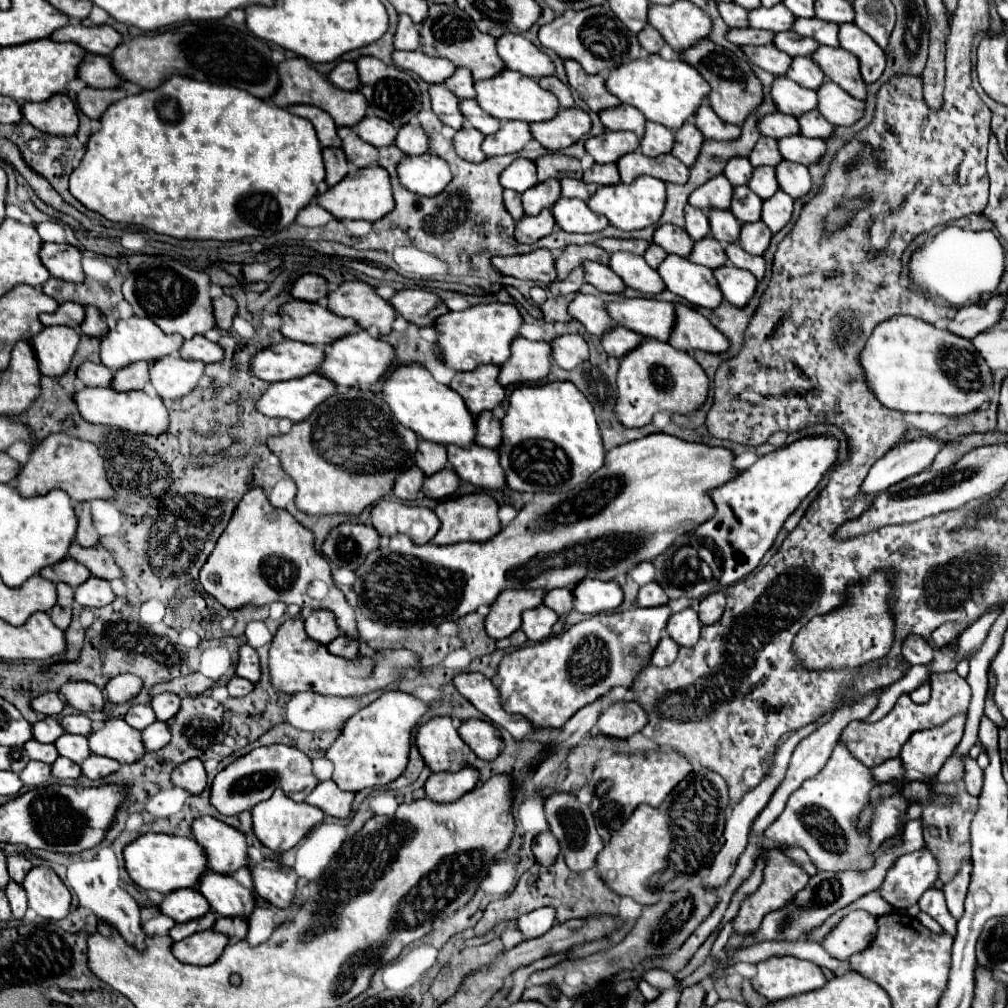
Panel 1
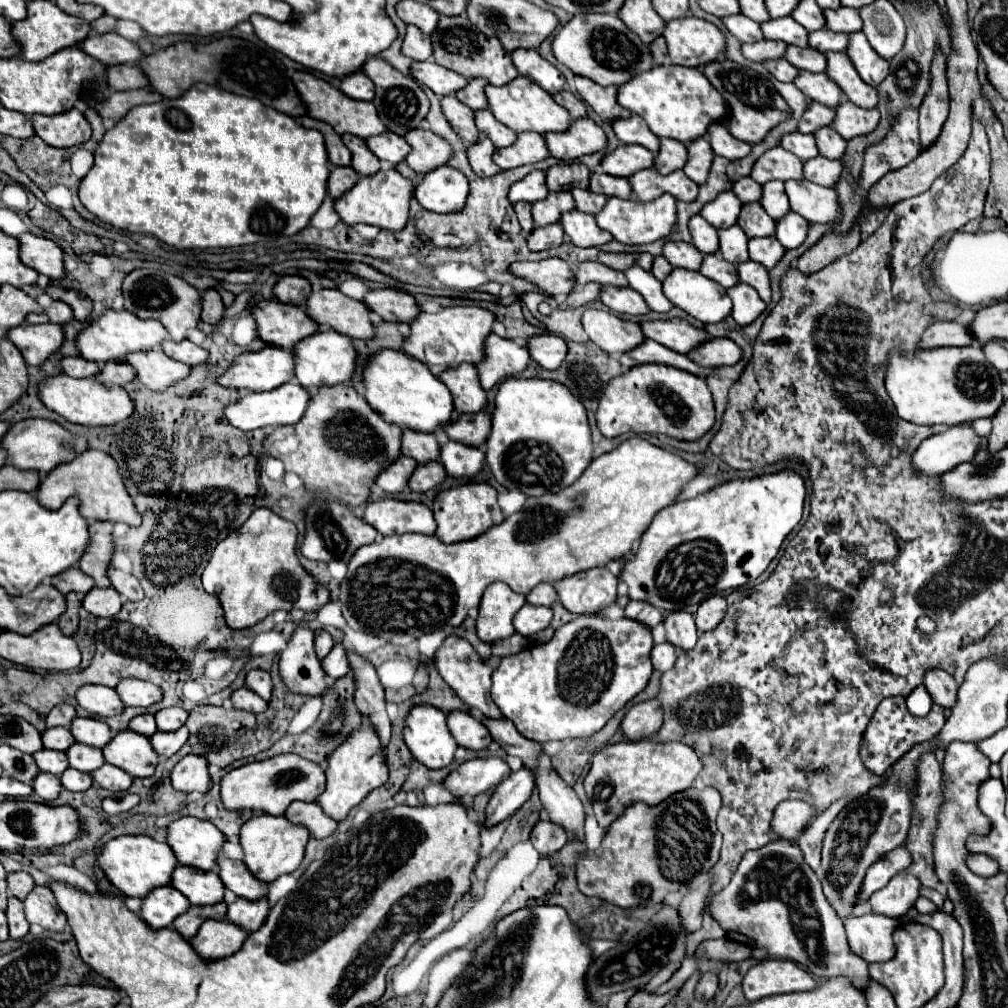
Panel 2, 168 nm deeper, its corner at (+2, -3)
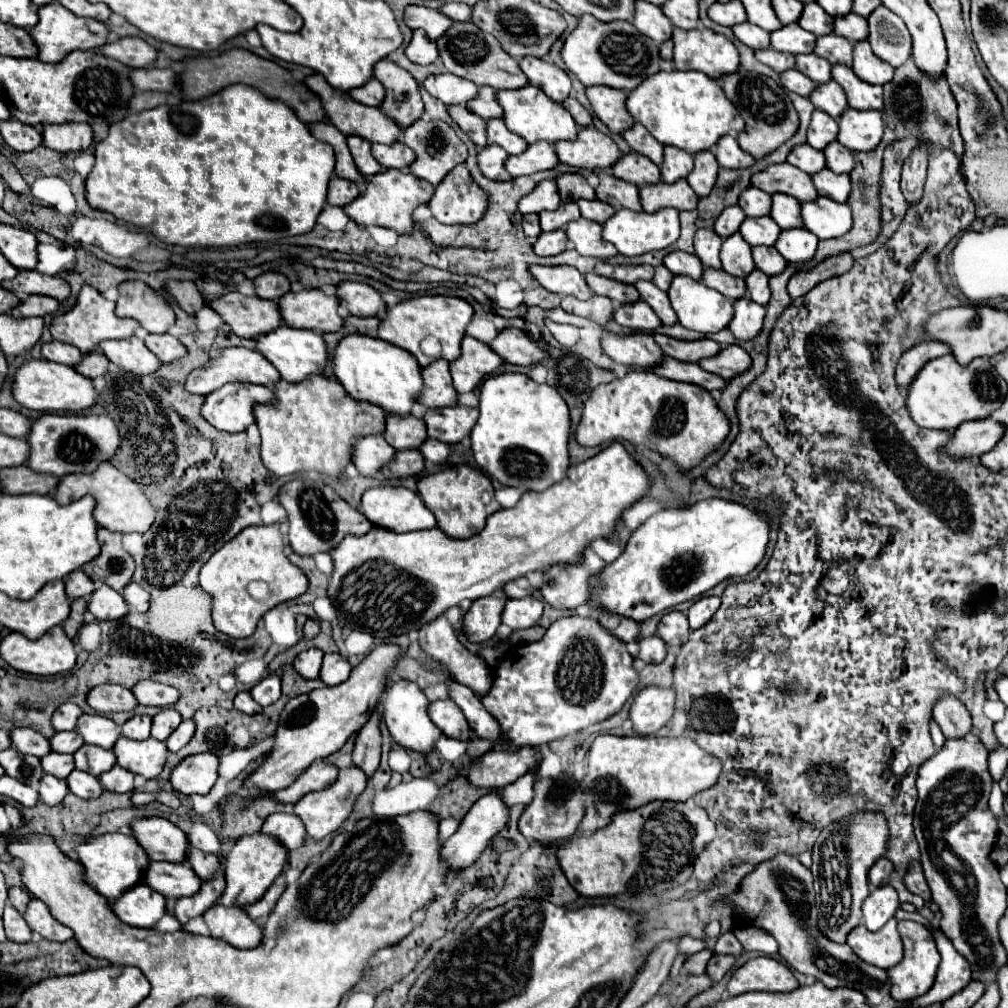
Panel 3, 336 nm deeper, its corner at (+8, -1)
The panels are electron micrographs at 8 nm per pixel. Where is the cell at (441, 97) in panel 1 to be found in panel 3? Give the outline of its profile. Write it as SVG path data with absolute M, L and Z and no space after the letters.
M449 106L449 114L451 118L459 124L459 128L481 148L485 148L489 144L487 134L485 134L485 126L487 120L483 120L481 116L469 112L465 106Z

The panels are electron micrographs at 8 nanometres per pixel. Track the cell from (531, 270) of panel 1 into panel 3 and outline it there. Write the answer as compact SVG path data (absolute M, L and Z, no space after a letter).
M531 266L529 272L549 292L575 296L579 300L589 300L593 296L581 272L573 266Z

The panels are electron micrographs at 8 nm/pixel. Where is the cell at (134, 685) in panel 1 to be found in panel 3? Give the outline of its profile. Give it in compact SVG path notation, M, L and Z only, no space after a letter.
M141 680L137 686L133 686L133 694L137 696L139 704L159 706L159 708L169 708L179 700L177 688L165 686L153 680Z

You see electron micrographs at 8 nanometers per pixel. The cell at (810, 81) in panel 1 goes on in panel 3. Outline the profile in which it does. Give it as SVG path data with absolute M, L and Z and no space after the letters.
M827 82L827 84L819 84L813 94L809 96L809 100L813 102L813 106L817 106L819 110L827 112L829 116L833 116L835 120L841 118L841 114L847 108L847 98L845 92L841 90L841 86L837 86L837 82Z

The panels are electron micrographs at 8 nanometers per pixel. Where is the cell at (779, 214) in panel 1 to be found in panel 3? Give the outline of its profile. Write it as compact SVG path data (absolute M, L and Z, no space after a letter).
M793 228L793 230L785 230L781 232L775 248L777 252L793 264L803 264L803 262L811 262L817 250L817 236L811 234L809 230L803 228Z

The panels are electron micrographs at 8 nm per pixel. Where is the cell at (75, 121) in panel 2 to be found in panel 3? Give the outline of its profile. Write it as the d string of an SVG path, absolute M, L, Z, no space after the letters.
M89 124L43 126L43 144L57 152L81 152L93 144L93 130Z

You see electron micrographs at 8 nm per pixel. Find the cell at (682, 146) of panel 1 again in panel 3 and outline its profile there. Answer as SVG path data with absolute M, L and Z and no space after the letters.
M713 152L697 154L695 156L695 168L687 176L687 182L699 198L705 198L717 180L717 172L719 172L719 164L717 164Z

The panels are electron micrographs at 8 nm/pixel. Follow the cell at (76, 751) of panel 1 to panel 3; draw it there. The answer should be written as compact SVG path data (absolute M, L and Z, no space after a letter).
M83 744L73 756L77 770L89 772L93 776L101 776L103 772L109 772L117 764L113 750L105 750L101 746L91 744Z

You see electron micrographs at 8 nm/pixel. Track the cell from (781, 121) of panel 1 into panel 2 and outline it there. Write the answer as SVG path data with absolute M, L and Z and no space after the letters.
M789 132L789 134L783 134L781 138L781 146L789 152L793 152L799 160L809 160L809 158L815 158L819 154L817 146L815 146L815 138L813 136L807 136L807 134L801 134L801 132Z

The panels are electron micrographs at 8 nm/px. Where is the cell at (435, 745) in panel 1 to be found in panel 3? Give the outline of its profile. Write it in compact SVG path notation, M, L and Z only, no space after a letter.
M397 680L387 690L387 696L383 702L383 718L385 718L385 724L387 724L391 738L397 744L401 744L407 750L415 750L415 752L423 752L423 754L433 750L437 738L441 736L441 730L431 722L431 718L427 714L427 706L429 706L429 700L415 682Z

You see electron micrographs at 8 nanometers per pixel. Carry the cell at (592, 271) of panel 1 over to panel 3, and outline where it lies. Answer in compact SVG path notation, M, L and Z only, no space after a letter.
M643 300L633 302L633 304L623 304L621 308L615 310L613 320L619 326L625 326L637 332L647 332L647 334L657 332L657 328L661 326L661 320L657 318L657 314Z

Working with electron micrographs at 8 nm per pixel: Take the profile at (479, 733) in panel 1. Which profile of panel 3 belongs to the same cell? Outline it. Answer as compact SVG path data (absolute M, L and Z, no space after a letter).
M451 700L431 702L427 708L427 714L445 736L465 740L465 742L469 740L469 724L467 724L465 716L461 714L461 710L457 706L453 706Z

